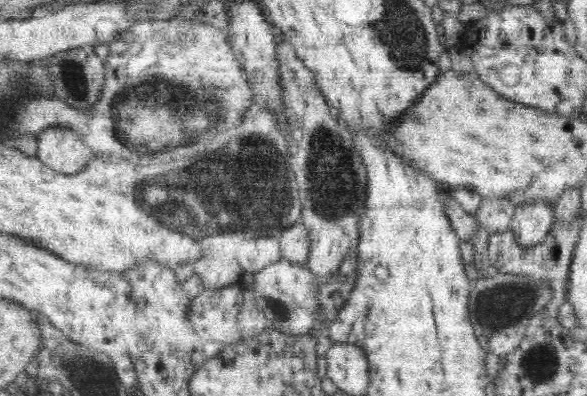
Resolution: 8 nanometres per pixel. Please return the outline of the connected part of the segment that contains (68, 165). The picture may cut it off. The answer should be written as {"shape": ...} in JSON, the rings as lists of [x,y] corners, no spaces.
{"shape":[[[55,126],[38,132],[36,158],[62,174],[75,174],[77,159],[83,159],[83,149],[77,151],[79,135],[66,126]]]}

